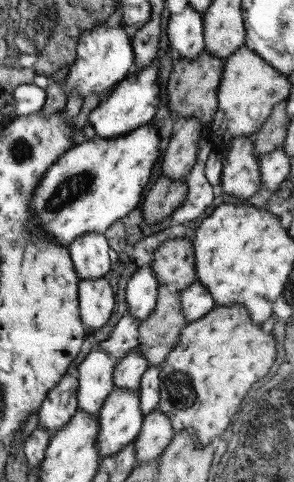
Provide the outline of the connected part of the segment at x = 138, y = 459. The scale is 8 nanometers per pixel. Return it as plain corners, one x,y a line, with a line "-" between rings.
155,407
153,412
143,416
141,429
134,439
134,465
159,457
173,436
169,418

